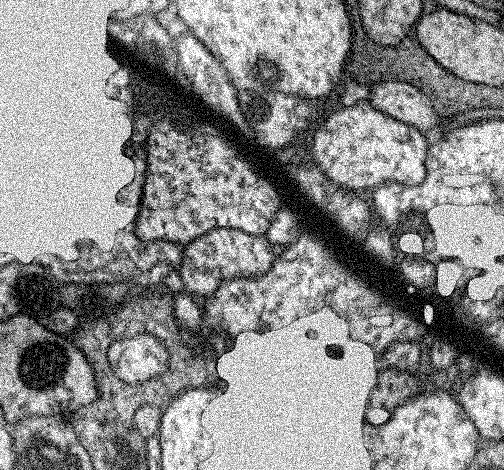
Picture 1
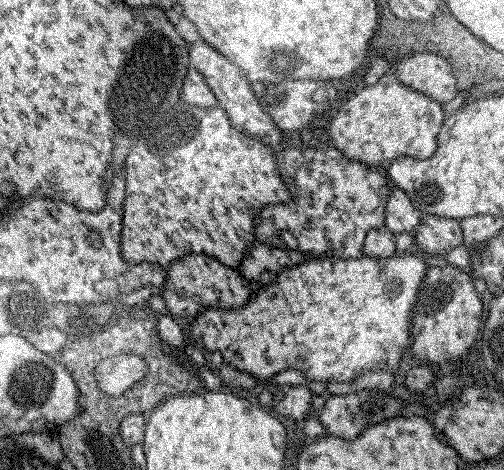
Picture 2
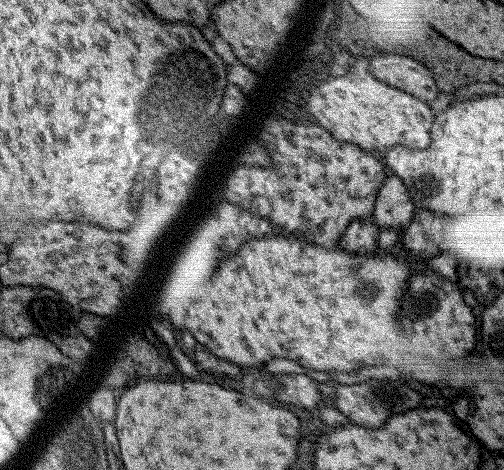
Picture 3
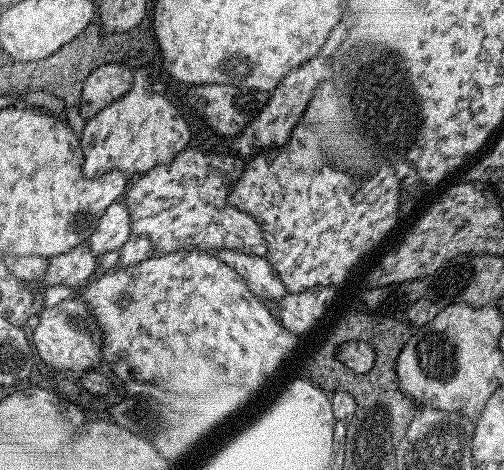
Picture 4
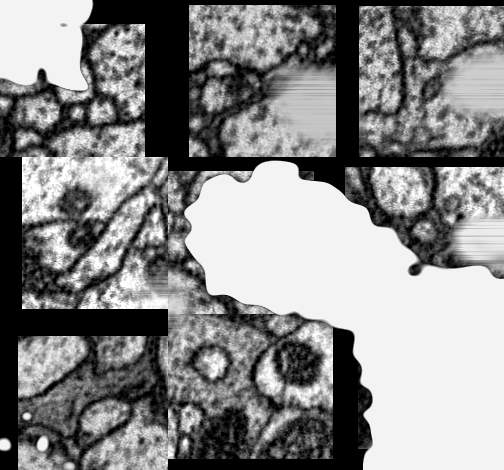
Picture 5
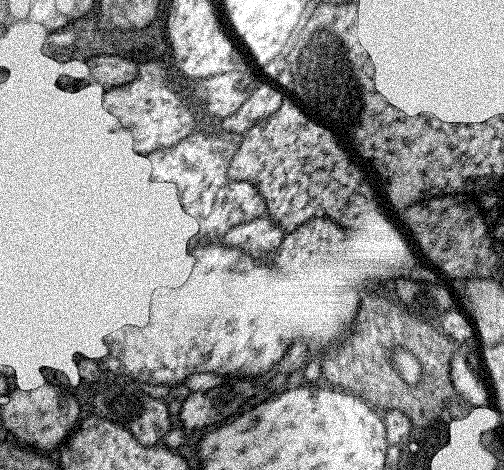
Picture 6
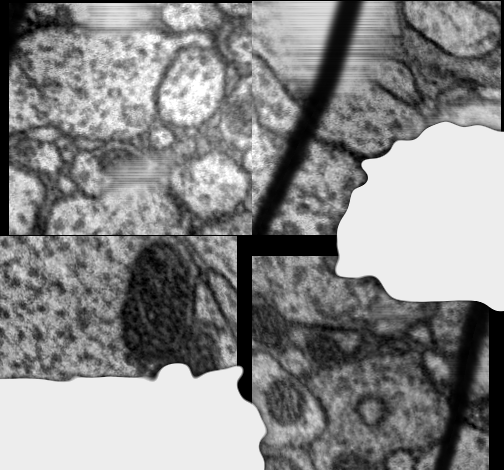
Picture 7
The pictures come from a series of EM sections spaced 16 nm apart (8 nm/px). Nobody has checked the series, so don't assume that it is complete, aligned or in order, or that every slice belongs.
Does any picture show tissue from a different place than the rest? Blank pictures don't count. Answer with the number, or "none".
none

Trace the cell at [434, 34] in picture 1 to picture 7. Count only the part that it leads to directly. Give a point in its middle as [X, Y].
[458, 27]

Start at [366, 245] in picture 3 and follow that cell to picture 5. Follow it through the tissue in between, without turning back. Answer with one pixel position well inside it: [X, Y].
[99, 112]

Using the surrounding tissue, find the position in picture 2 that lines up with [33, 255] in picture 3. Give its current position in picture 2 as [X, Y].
[15, 241]

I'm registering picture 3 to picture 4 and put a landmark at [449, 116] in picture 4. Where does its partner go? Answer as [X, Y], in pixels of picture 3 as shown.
[109, 116]

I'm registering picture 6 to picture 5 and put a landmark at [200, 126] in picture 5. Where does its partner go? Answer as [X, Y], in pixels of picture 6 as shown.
[179, 442]

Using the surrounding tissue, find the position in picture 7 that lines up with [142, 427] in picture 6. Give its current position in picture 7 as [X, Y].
[99, 179]

